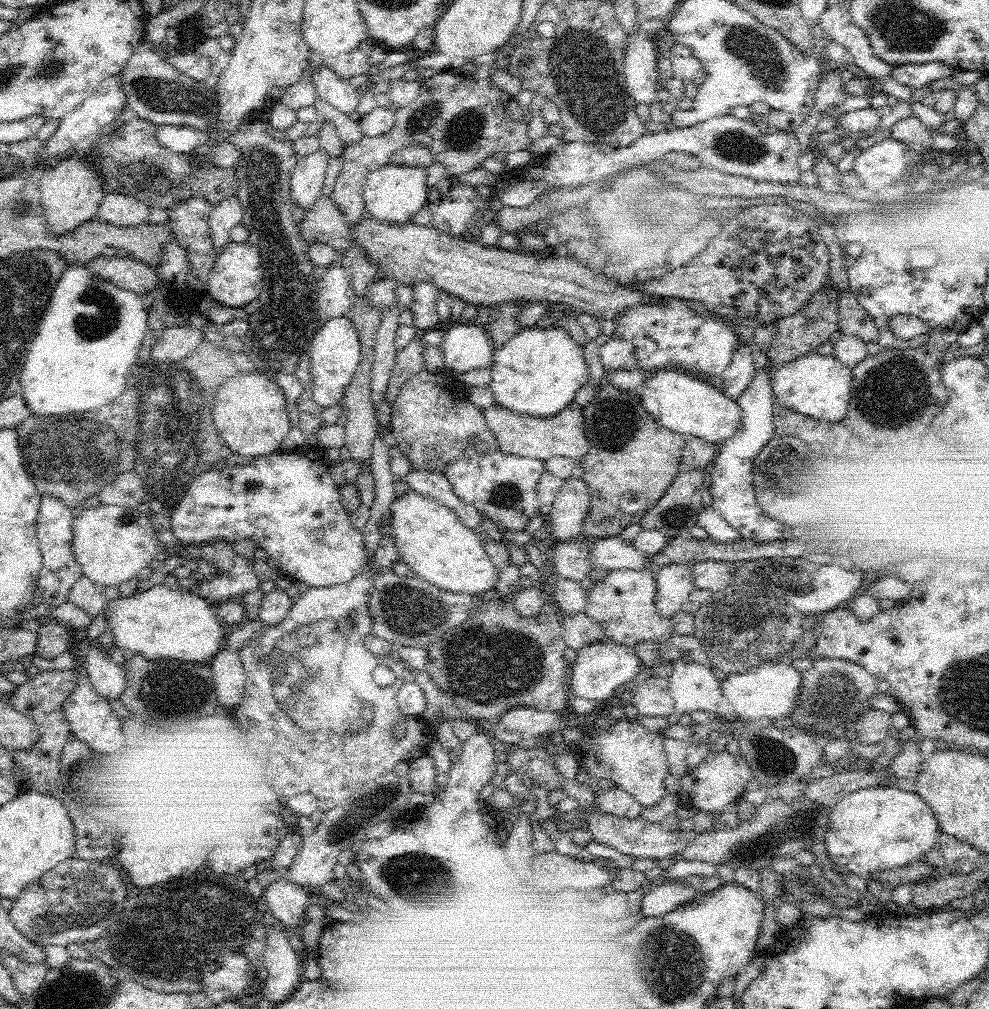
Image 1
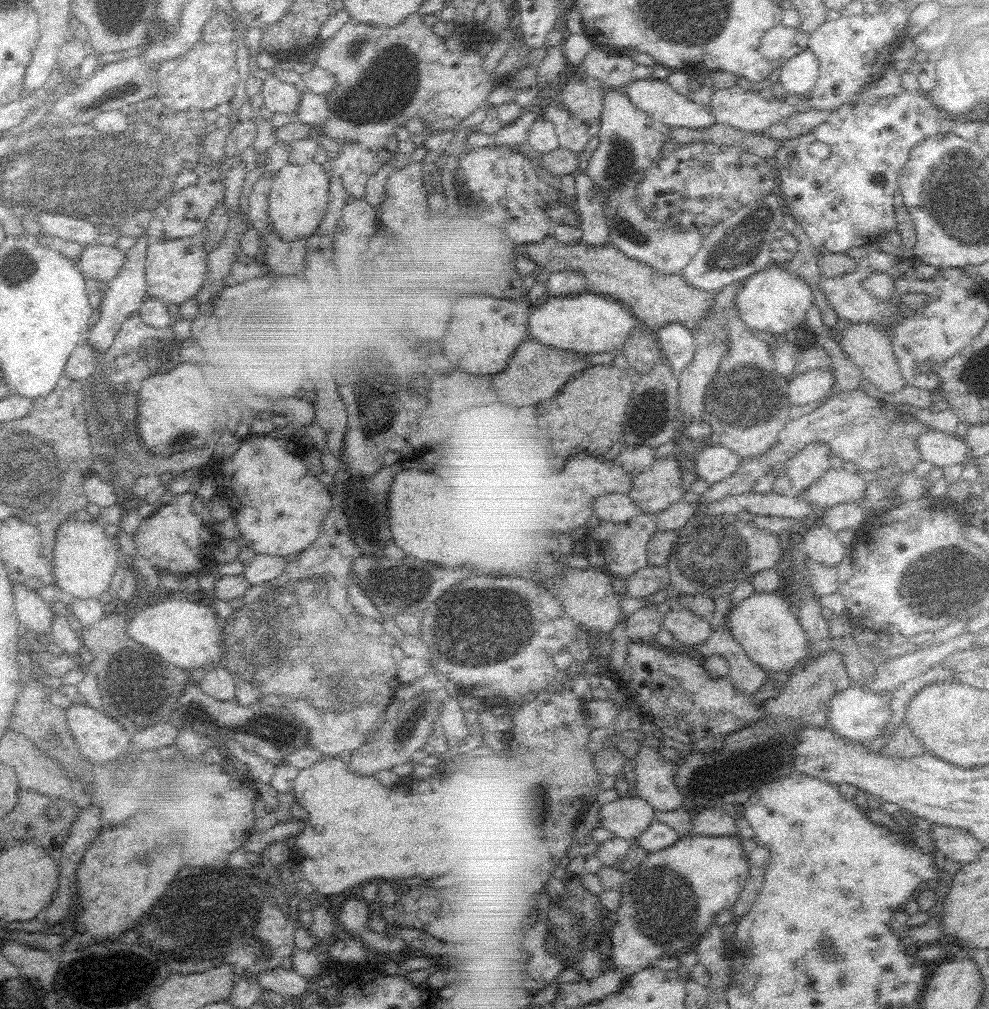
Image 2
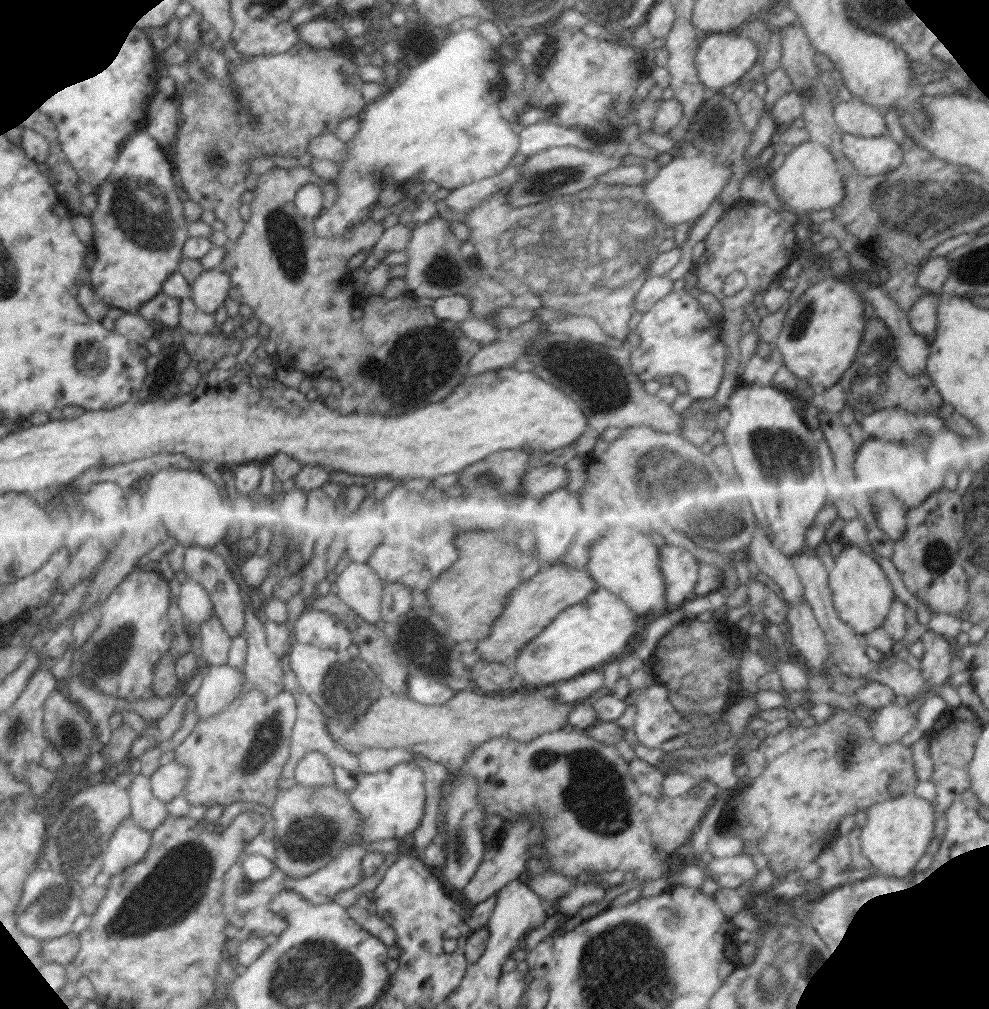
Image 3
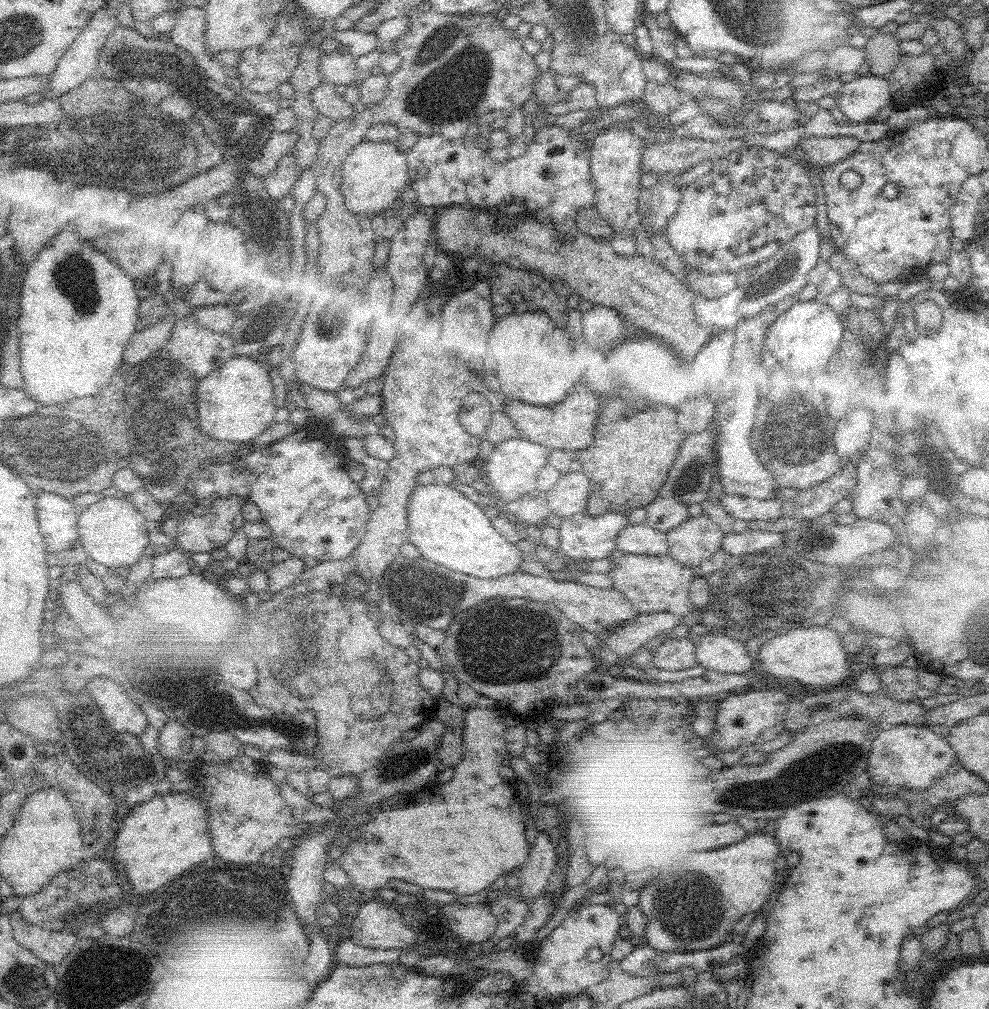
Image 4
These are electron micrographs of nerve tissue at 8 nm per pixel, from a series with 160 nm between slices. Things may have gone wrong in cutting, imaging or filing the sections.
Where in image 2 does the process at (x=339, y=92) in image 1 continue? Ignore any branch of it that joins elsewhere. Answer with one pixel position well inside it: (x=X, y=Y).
(x=281, y=97)

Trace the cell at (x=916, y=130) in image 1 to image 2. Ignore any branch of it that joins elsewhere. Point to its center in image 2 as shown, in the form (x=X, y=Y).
(x=812, y=9)

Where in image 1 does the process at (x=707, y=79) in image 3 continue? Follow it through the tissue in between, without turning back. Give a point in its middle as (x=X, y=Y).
(x=92, y=721)

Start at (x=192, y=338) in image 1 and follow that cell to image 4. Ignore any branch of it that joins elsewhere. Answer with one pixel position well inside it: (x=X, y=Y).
(x=140, y=347)

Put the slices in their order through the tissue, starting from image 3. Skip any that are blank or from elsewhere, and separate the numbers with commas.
3, 2, 4, 1

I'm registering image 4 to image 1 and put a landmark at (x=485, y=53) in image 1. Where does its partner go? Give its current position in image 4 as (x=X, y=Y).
(x=472, y=4)

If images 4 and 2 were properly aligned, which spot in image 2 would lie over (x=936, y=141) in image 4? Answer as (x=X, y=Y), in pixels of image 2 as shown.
(x=878, y=109)

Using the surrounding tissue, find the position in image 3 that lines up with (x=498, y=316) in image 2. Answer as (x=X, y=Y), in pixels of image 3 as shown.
(x=637, y=609)

